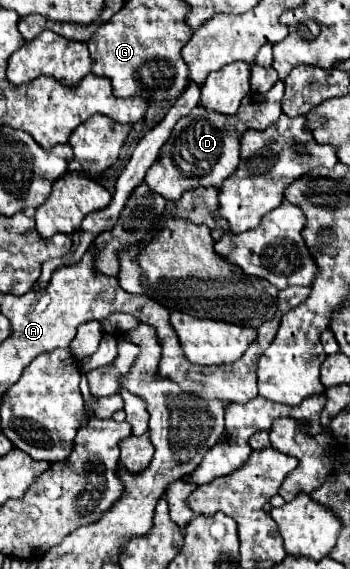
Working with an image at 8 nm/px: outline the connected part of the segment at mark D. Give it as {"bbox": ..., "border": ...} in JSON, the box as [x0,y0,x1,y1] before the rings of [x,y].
{"bbox":[146,81,284,201],"border":[[[278,81],[266,93],[248,93],[240,103],[240,109],[232,117],[222,117],[222,113],[212,113],[212,109],[202,109],[198,105],[182,117],[170,139],[160,149],[160,157],[146,173],[146,183],[154,193],[160,193],[168,201],[180,199],[180,195],[198,185],[214,185],[220,187],[226,177],[236,171],[240,161],[240,137],[246,129],[266,129],[270,127],[282,113],[280,101],[284,95],[284,83]]]}

